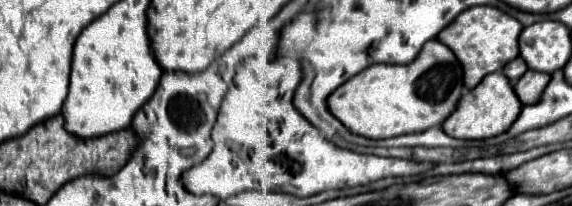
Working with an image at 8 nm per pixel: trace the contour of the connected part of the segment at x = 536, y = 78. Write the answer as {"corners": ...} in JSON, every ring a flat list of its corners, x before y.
{"corners":[[528,70,516,84,514,84,514,92,518,96,518,100,522,104,536,104,546,88,546,84,550,82,550,74,544,72,534,72]]}

